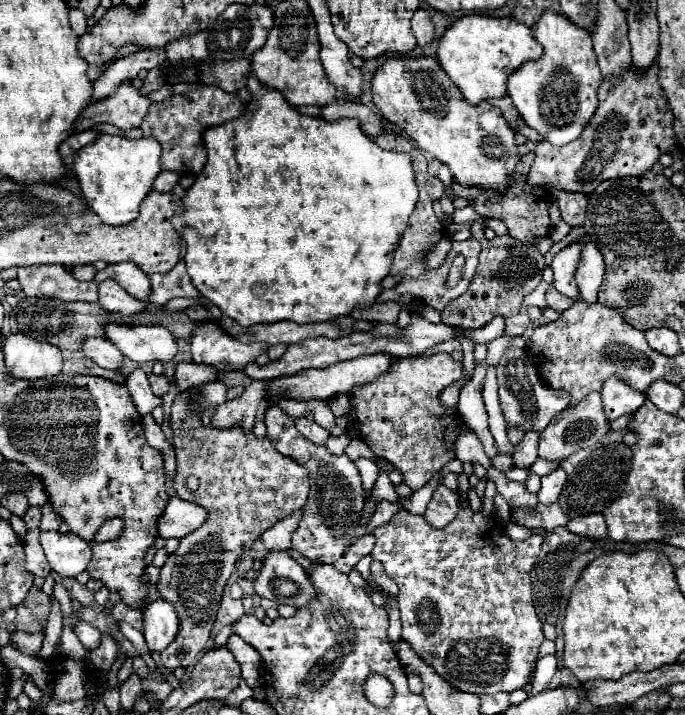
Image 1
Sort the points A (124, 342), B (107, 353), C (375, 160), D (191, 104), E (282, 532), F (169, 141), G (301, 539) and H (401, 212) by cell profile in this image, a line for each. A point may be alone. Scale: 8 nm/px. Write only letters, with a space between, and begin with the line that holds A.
A
B
C H
D F
E
G

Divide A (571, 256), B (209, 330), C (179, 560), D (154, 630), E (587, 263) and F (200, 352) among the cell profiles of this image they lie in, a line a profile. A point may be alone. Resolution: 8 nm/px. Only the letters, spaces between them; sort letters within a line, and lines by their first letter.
A
B F
C
D
E

